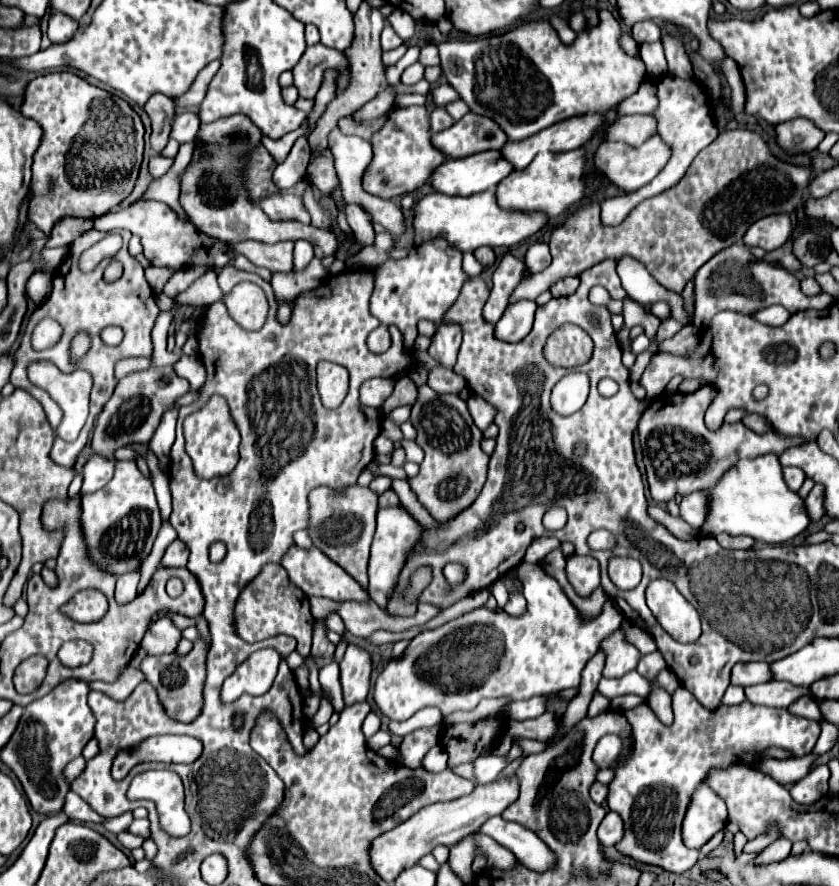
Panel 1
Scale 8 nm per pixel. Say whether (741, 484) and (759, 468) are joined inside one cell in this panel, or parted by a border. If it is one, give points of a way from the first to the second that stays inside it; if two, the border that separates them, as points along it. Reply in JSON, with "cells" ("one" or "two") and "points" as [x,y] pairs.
{"cells":"one","points":[[754,481]]}

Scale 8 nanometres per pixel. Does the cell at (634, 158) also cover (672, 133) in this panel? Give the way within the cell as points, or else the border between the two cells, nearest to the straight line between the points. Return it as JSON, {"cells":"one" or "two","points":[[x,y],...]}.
{"cells":"two","points":[[625,193],[632,193],[648,185],[671,160],[671,146],[667,145],[667,142],[663,141],[658,135]]}

